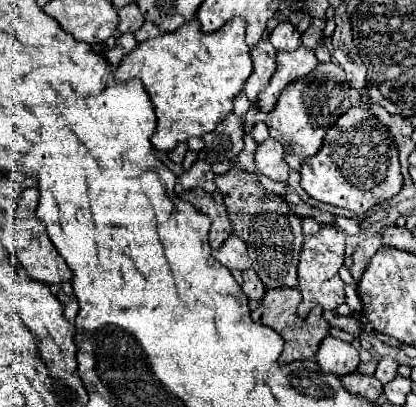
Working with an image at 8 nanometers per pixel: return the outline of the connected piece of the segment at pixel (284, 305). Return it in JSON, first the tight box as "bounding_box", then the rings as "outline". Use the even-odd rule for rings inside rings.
{"bounding_box":[252,287,330,365],"outline":[[[278,287],[278,289],[268,289],[264,299],[260,301],[258,309],[252,311],[252,319],[258,321],[258,323],[266,323],[270,325],[272,329],[276,329],[280,335],[284,335],[284,351],[278,359],[280,365],[286,365],[290,361],[298,361],[298,359],[310,359],[316,355],[318,351],[318,345],[320,341],[328,335],[330,331],[330,323],[322,317],[322,307],[314,307],[310,311],[310,315],[306,319],[300,319],[296,309],[300,305],[302,297],[300,297],[300,291],[298,289],[292,289],[292,287]]]}

